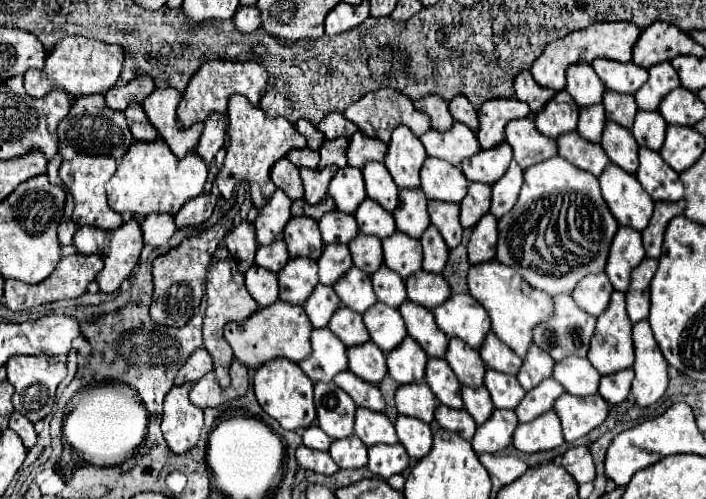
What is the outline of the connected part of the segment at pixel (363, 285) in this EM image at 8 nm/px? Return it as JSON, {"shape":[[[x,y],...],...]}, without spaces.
{"shape":[[[351,267],[337,283],[335,283],[335,293],[339,295],[341,303],[349,307],[355,313],[365,313],[371,305],[377,303],[377,297],[373,293],[371,277],[363,273],[357,267]]]}

